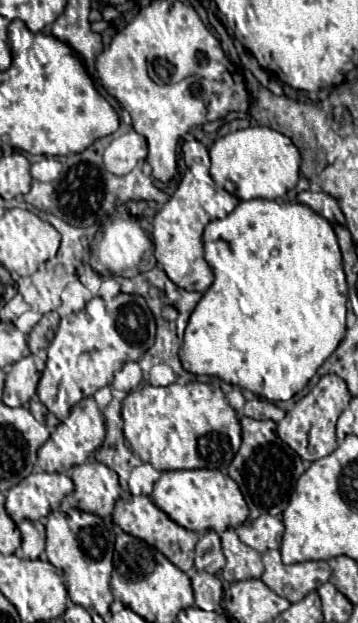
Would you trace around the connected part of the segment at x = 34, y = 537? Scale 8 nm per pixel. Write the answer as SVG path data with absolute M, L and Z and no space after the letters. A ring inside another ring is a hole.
M24 520L20 524L20 532L22 532L22 552L24 552L24 558L30 558L30 560L40 558L40 554L44 552L44 542L46 542L44 526L40 522Z

